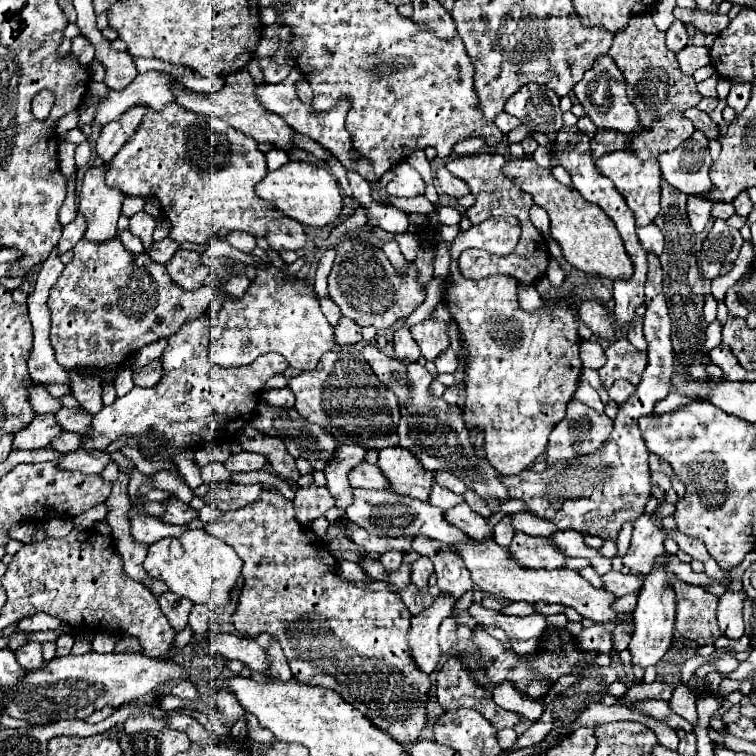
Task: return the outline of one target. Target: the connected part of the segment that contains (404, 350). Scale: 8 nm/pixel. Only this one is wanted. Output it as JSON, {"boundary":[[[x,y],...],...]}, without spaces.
{"boundary":[[[400,328],[394,332],[394,352],[396,352],[396,358],[404,362],[416,362],[420,358],[420,348],[414,342],[408,328]]]}

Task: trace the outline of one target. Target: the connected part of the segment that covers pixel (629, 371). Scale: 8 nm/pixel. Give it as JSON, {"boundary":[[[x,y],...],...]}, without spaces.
{"boundary":[[[626,338],[610,342],[608,362],[598,370],[604,390],[608,390],[612,382],[620,378],[638,384],[646,368],[646,362],[646,352],[636,352],[636,348],[632,348],[632,344],[628,344]]]}

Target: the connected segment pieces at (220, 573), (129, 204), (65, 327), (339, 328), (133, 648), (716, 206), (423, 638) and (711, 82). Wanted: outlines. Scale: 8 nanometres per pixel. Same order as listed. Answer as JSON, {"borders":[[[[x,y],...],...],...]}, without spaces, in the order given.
{"borders":[[[[186,530],[180,538],[164,538],[150,546],[144,560],[144,570],[162,580],[170,592],[192,600],[194,604],[206,604],[208,608],[224,608],[230,604],[232,590],[240,578],[242,560],[232,546],[216,540],[208,530]]],[[[126,196],[124,198],[124,204],[122,204],[122,214],[124,216],[134,216],[136,212],[140,212],[144,208],[144,198],[138,198],[138,196]]],[[[116,238],[104,244],[80,240],[80,244],[76,244],[76,248],[72,250],[72,262],[64,268],[62,276],[52,286],[48,296],[48,308],[52,318],[50,342],[56,352],[56,362],[68,370],[76,366],[96,370],[120,368],[120,362],[124,362],[128,354],[136,354],[140,348],[158,342],[160,338],[172,336],[190,316],[196,316],[200,310],[208,308],[212,296],[218,292],[216,286],[204,286],[194,292],[178,288],[166,274],[164,264],[154,262],[152,258],[148,258],[148,254],[130,254]]],[[[342,316],[340,322],[334,326],[334,336],[336,336],[336,344],[340,344],[340,346],[356,344],[362,340],[362,328],[356,326],[354,320]]],[[[124,636],[124,638],[118,640],[114,652],[142,652],[142,648],[140,648],[138,640],[132,640],[130,636]]],[[[714,202],[712,204],[712,216],[714,218],[730,218],[734,214],[734,208],[732,208],[732,202]]],[[[440,594],[430,608],[412,616],[412,632],[410,632],[410,648],[412,658],[424,672],[432,672],[440,662],[440,646],[438,646],[438,626],[452,612],[456,598],[450,594]]],[[[714,74],[714,76],[706,78],[704,82],[700,82],[698,90],[700,90],[702,96],[716,96],[716,84],[718,84],[718,76]]]]}

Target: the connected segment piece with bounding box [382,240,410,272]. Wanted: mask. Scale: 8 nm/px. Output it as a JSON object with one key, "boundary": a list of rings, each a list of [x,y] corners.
{"boundary":[[[386,242],[384,246],[382,246],[382,250],[384,250],[384,254],[386,254],[386,258],[392,262],[392,266],[398,270],[398,272],[404,272],[406,268],[408,268],[408,260],[404,258],[404,254],[400,252],[400,248],[398,248],[398,242]]]}

